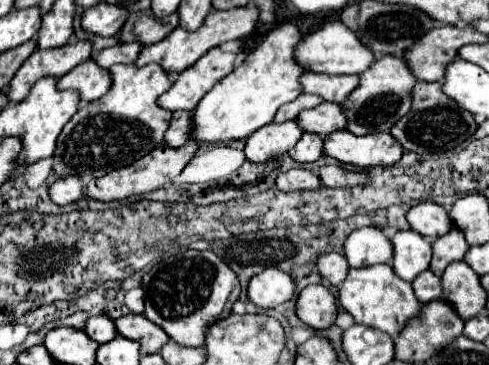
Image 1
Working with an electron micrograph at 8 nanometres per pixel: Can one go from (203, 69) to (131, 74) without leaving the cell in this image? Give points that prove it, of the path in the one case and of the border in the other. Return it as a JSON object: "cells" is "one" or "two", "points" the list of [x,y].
{"cells":"two","points":[[173,77],[173,86],[166,93],[163,93],[161,97],[159,97],[158,102],[161,107],[167,108],[169,111],[174,112]]}

